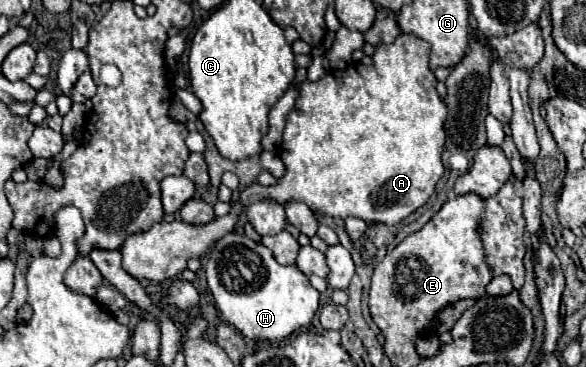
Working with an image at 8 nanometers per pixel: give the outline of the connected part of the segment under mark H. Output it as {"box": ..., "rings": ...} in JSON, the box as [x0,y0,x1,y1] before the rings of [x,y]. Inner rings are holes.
{"box":[205,232,319,340],"rings":[[[227,232],[211,246],[205,272],[207,272],[207,284],[225,320],[251,340],[283,340],[295,330],[309,326],[313,314],[319,308],[319,292],[311,286],[309,278],[295,264],[289,266],[279,264],[267,246],[263,246],[261,242],[253,242],[243,232]]]}

